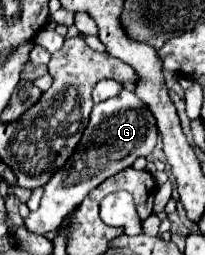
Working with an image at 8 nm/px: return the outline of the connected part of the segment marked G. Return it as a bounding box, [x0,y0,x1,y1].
[25,90,157,236]

